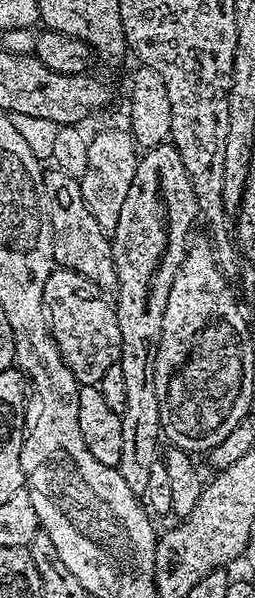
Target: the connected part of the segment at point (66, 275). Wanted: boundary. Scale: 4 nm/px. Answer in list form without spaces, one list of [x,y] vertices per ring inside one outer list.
[[[54,268],[45,279],[45,295],[43,305],[47,309],[47,322],[51,325],[51,334],[61,351],[61,359],[73,371],[75,380],[80,386],[98,385],[101,375],[109,371],[109,367],[117,364],[119,352],[121,351],[121,327],[117,323],[115,306],[110,300],[105,298],[104,290],[98,289],[85,275],[81,275],[72,269]]]

